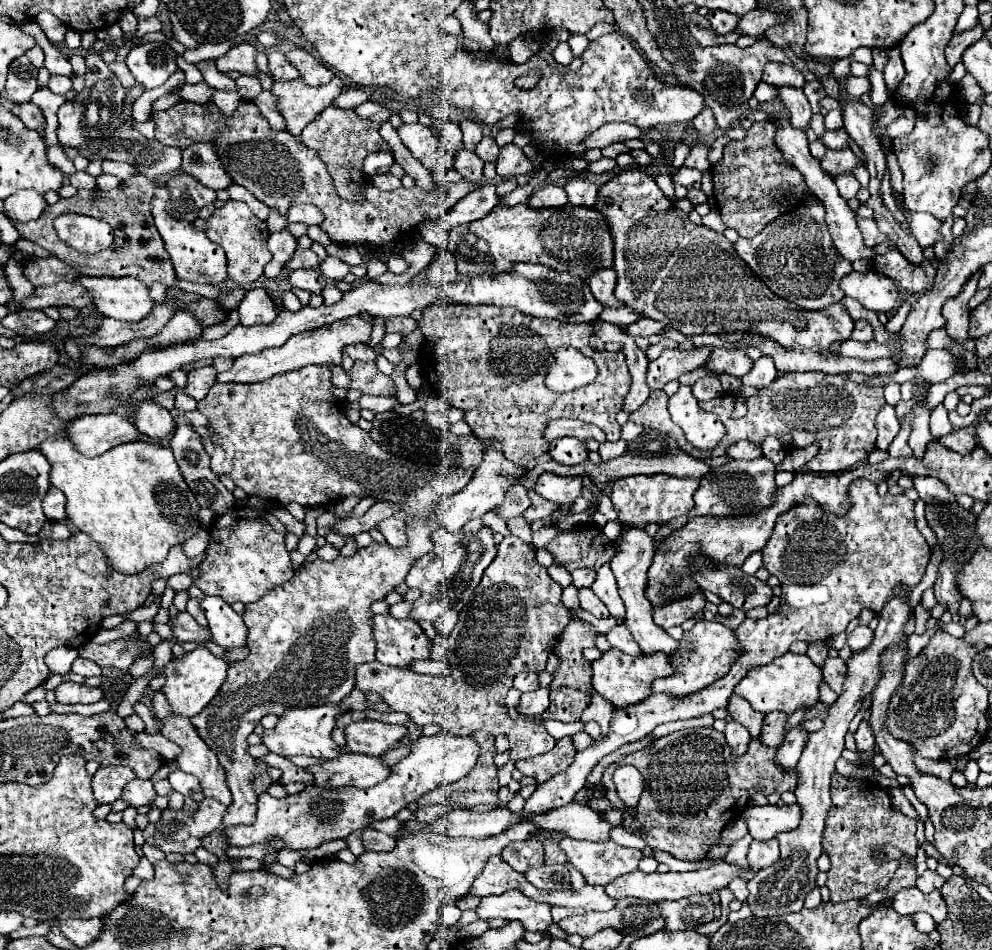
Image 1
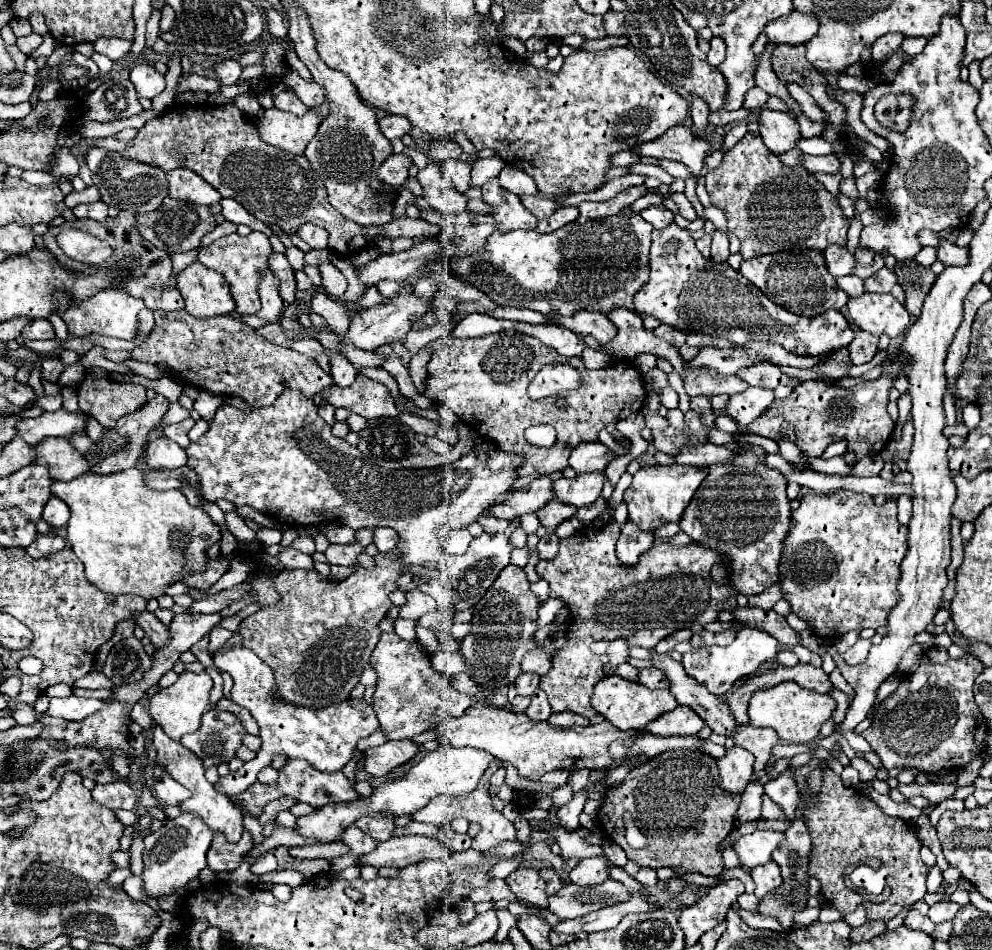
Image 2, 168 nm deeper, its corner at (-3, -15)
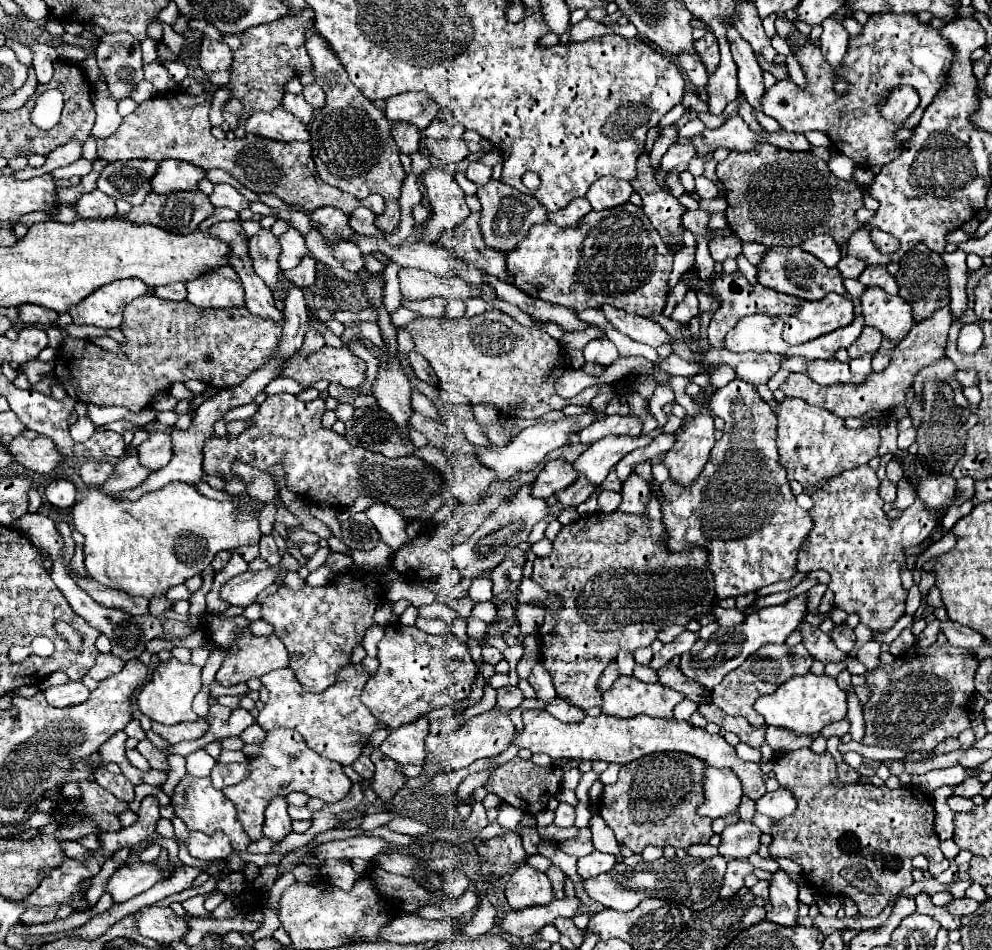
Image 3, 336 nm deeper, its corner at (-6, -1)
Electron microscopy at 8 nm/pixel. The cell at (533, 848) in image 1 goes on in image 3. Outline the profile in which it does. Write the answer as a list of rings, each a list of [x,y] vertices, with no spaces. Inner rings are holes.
[[[523,863],[507,881],[505,897],[511,909],[547,905],[553,899],[551,881],[545,873],[533,869],[529,863]]]

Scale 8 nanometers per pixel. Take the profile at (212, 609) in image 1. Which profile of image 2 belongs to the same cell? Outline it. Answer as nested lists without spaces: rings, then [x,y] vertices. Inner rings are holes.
[[[242,643],[238,645],[222,645],[214,653],[214,665],[230,673],[234,679],[234,687],[230,691],[230,699],[246,709],[250,709],[252,717],[260,725],[260,739],[262,747],[256,753],[256,757],[244,767],[240,767],[236,773],[230,773],[226,777],[220,777],[216,783],[216,789],[224,795],[238,795],[246,787],[250,787],[256,781],[256,775],[272,765],[274,755],[284,755],[286,759],[304,759],[318,771],[340,771],[350,759],[352,751],[358,743],[358,739],[368,737],[378,729],[378,719],[372,707],[366,701],[354,701],[348,699],[344,703],[334,703],[326,709],[310,709],[310,707],[292,707],[282,703],[274,697],[274,675],[272,669],[250,649],[246,649]]]

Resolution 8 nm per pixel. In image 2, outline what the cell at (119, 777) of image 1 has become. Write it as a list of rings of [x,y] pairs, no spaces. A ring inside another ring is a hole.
[[[114,781],[108,785],[96,785],[92,789],[92,797],[108,809],[134,809],[138,803],[136,791],[130,789],[128,783],[122,783],[122,781]]]

